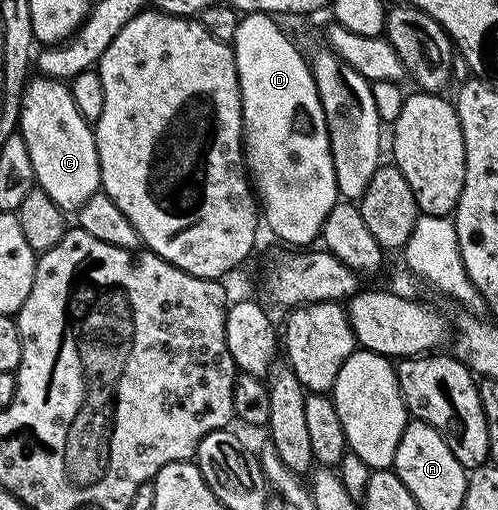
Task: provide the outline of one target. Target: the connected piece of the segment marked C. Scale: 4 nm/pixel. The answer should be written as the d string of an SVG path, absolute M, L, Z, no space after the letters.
M42 75L32 76L30 80L28 80L27 86L23 88L23 106L21 107L17 132L25 139L25 147L29 147L29 159L33 159L36 186L43 189L45 195L49 195L49 199L53 199L53 203L57 203L57 207L61 207L65 211L78 211L85 203L85 199L89 199L89 195L100 192L99 156L97 155L97 147L95 146L95 131L92 122L85 120L81 115L81 111L77 111L77 103L73 103L71 86L66 80L45 77Z

